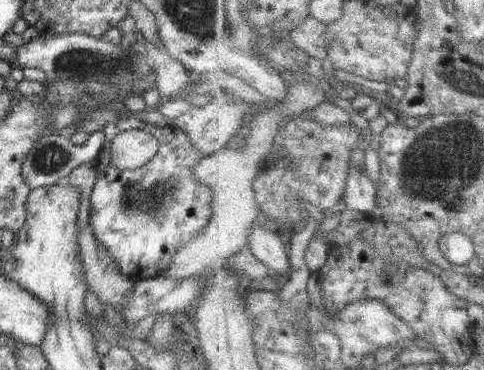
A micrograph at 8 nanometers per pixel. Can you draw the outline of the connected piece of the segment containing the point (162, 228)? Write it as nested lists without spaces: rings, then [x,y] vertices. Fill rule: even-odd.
[[[135,116],[117,118],[114,122],[104,125],[102,130],[105,134],[105,144],[96,159],[97,178],[89,196],[91,205],[89,225],[96,240],[106,247],[110,256],[120,267],[121,273],[135,282],[159,276],[160,272],[169,267],[178,249],[190,241],[197,241],[203,228],[207,227],[211,220],[210,214],[213,212],[211,200],[217,189],[209,189],[196,177],[197,167],[205,160],[205,156],[194,147],[189,135],[184,131],[172,126],[161,127],[145,123]],[[130,129],[140,129],[152,133],[159,144],[157,154],[149,163],[137,170],[116,169],[110,163],[112,140],[118,133]]]

